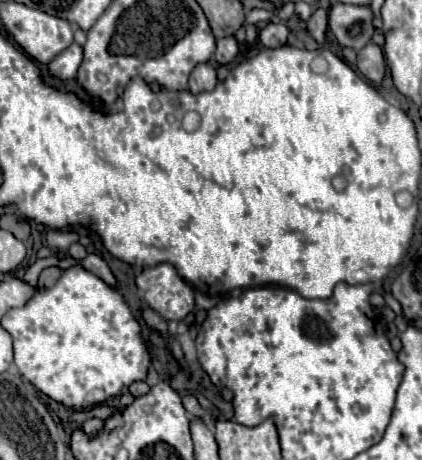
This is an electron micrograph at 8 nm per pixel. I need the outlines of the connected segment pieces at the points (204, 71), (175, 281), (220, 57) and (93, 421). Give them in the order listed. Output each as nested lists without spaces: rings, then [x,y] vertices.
[[[198,64],[192,74],[190,74],[190,82],[188,88],[192,94],[200,94],[200,92],[210,92],[216,86],[216,70],[210,64]]]
[[[172,264],[144,268],[136,278],[136,286],[142,290],[142,300],[166,320],[180,322],[194,310],[194,292]]]
[[[230,36],[230,38],[220,38],[220,40],[216,42],[216,54],[214,54],[214,58],[216,58],[218,64],[226,66],[226,64],[234,62],[234,58],[236,58],[238,54],[240,54],[240,46],[238,46],[238,42],[236,42],[234,36]]]
[[[88,418],[88,420],[82,424],[82,432],[84,432],[88,438],[92,438],[92,436],[96,436],[96,434],[102,430],[102,426],[104,426],[104,420],[100,420],[100,418]]]

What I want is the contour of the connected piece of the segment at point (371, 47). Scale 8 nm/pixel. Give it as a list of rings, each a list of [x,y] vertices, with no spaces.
[[[368,42],[368,44],[358,52],[358,70],[360,70],[368,80],[372,80],[374,84],[380,84],[380,82],[382,82],[386,64],[384,64],[384,54],[382,54],[382,50],[380,50],[378,44]]]

